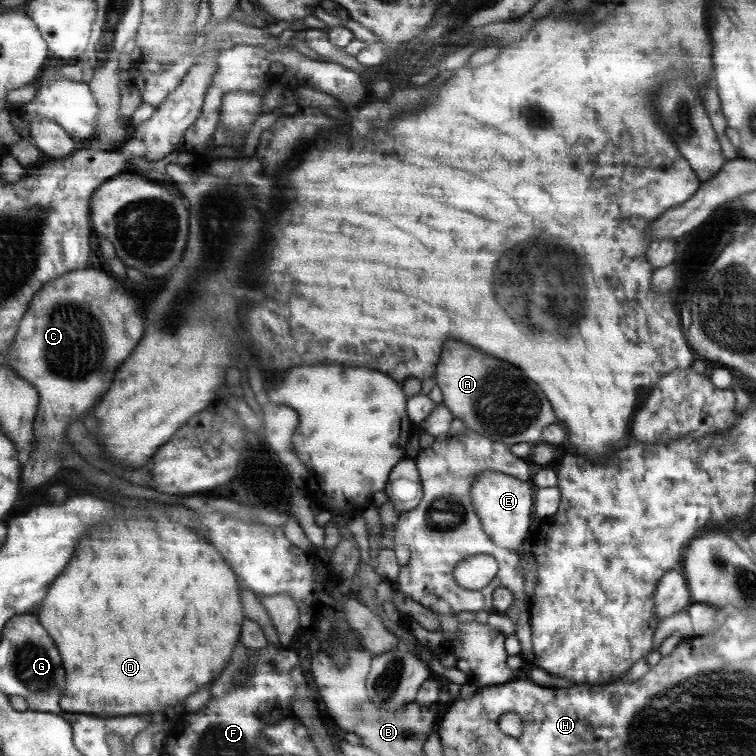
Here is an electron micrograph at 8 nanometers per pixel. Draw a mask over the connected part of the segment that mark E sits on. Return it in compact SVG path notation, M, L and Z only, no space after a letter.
M483 471L474 476L471 489L472 504L479 513L484 532L492 538L496 546L514 550L519 554L524 552L524 543L534 538L539 524L535 513L537 489L532 480L524 482L497 471Z

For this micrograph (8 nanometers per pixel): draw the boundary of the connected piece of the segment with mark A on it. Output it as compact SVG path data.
M448 340L448 348L444 348L444 358L438 364L434 377L444 396L442 404L450 409L455 419L490 440L509 446L518 442L537 444L544 427L556 422L550 402L532 380L510 364L486 356L466 344Z

